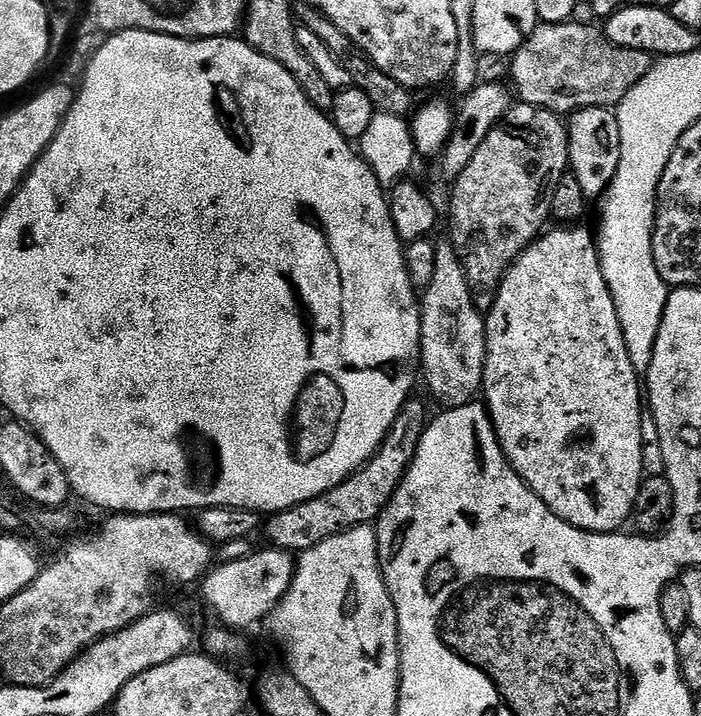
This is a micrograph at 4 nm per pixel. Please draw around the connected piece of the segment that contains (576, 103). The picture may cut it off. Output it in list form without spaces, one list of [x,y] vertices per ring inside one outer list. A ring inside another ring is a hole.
[[[537,23],[520,49],[512,53],[510,84],[519,103],[557,114],[584,108],[615,109],[652,69],[654,57],[649,52],[614,46],[599,27],[576,23]]]

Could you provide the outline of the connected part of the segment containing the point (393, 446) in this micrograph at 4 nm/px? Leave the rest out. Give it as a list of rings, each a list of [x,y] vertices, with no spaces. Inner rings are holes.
[[[408,399],[380,449],[368,459],[364,467],[346,478],[346,482],[334,486],[334,490],[318,498],[310,498],[310,502],[290,506],[290,510],[274,512],[267,517],[262,532],[272,539],[269,540],[271,547],[299,554],[318,546],[318,542],[326,542],[326,538],[334,538],[334,534],[342,534],[360,524],[372,524],[380,517],[380,512],[388,505],[408,472],[430,419],[430,412],[424,409],[422,401],[416,399]]]

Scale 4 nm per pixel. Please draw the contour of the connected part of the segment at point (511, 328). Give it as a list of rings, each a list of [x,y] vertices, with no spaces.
[[[556,226],[553,232],[545,231],[539,238],[533,240],[530,247],[508,267],[508,273],[500,284],[494,306],[486,314],[484,325],[486,362],[484,363],[482,403],[488,409],[488,416],[492,420],[496,436],[500,439],[504,456],[512,464],[512,469],[526,481],[529,490],[538,494],[542,502],[546,502],[546,506],[555,516],[583,532],[616,534],[623,529],[620,527],[624,523],[629,523],[632,507],[638,498],[640,483],[646,478],[644,471],[646,412],[642,407],[642,380],[630,362],[630,354],[626,350],[626,338],[618,322],[618,310],[614,310],[614,298],[602,274],[597,237],[593,229],[591,232],[588,228],[578,227],[580,226]]]

